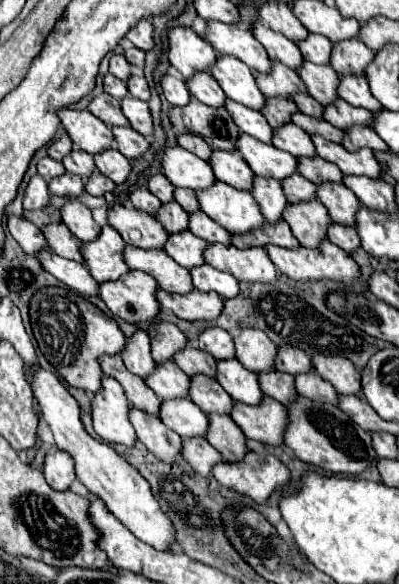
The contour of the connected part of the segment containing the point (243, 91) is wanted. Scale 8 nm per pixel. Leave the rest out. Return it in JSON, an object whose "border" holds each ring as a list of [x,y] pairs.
{"border":[[[217,55],[217,63],[211,67],[211,75],[229,99],[243,103],[255,111],[265,105],[265,97],[257,89],[253,71],[233,55]]]}

